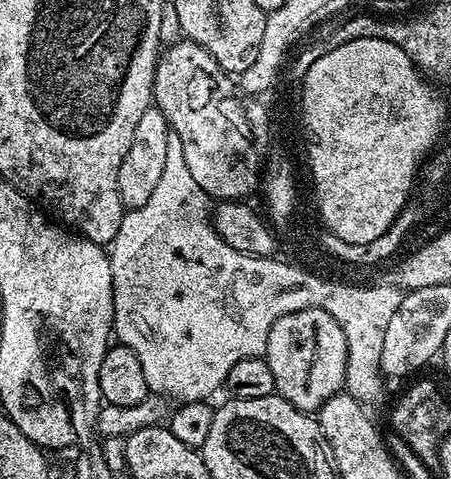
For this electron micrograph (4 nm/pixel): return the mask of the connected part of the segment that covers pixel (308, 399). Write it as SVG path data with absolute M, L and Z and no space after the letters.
M308 307L278 318L269 330L264 358L272 370L275 392L301 411L317 412L345 386L347 339L326 310Z

